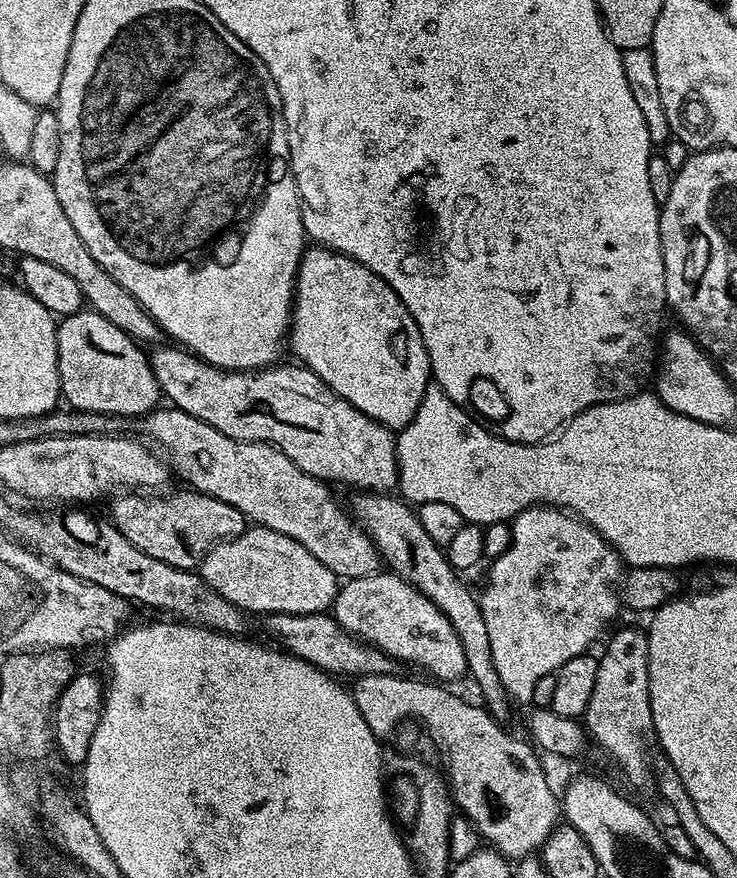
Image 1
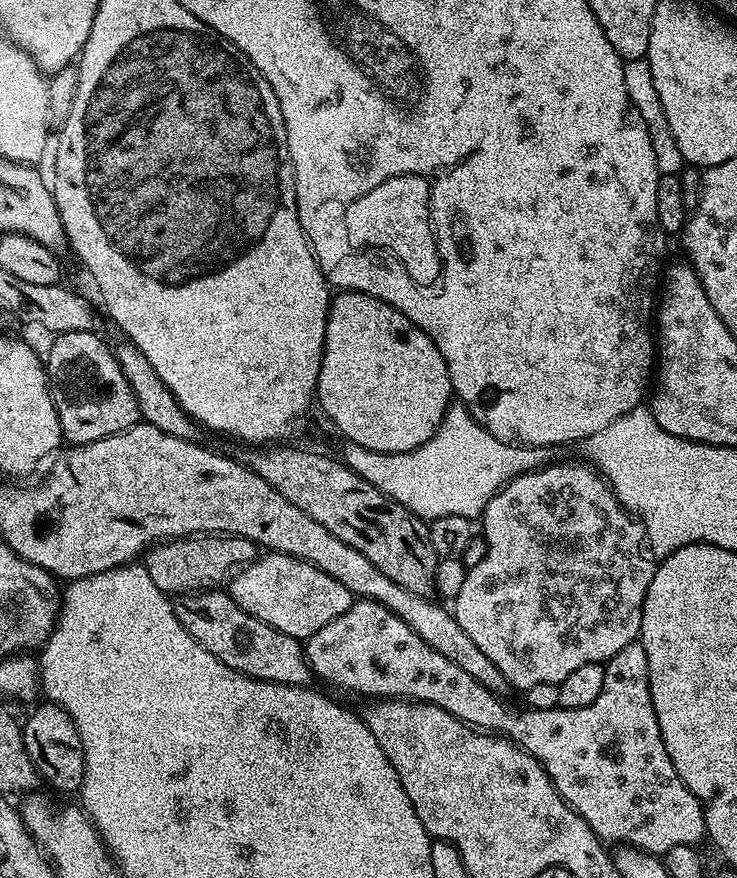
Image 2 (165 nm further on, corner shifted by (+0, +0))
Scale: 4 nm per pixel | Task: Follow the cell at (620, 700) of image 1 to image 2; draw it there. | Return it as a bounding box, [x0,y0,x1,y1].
[304,599,705,858]

